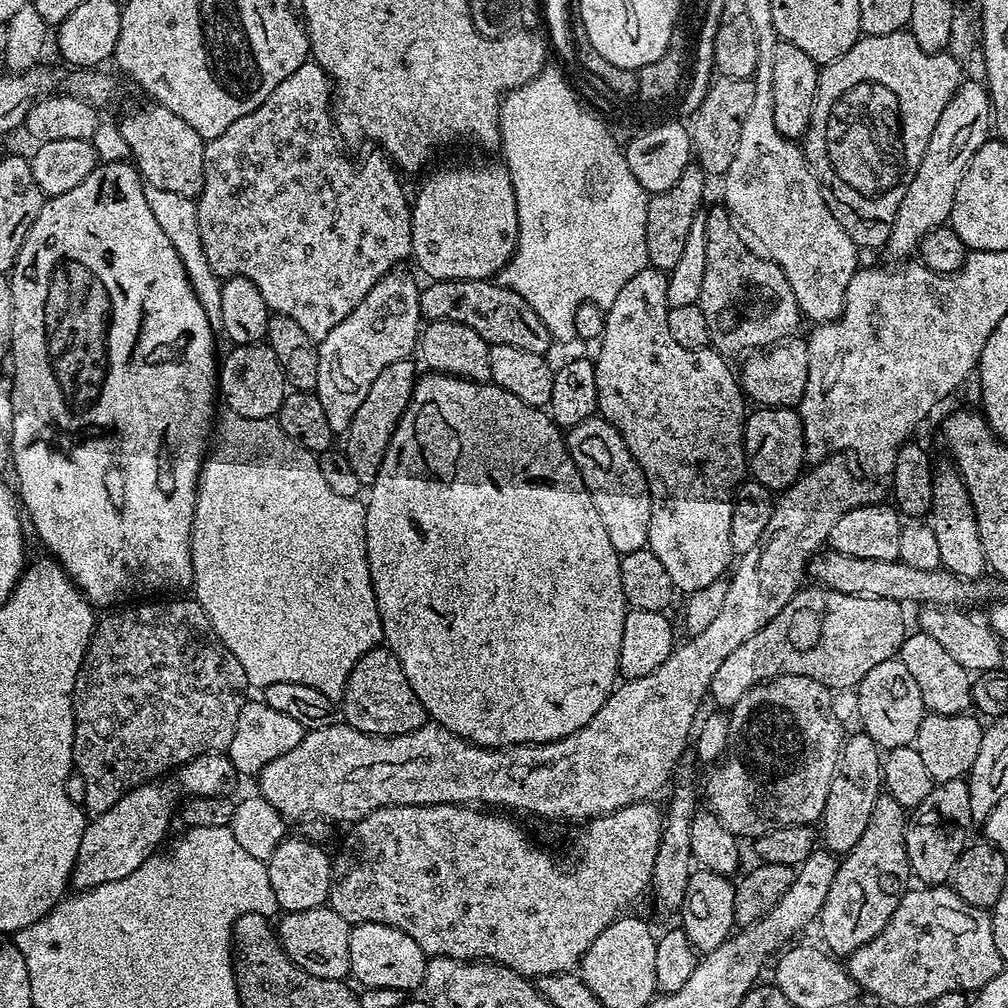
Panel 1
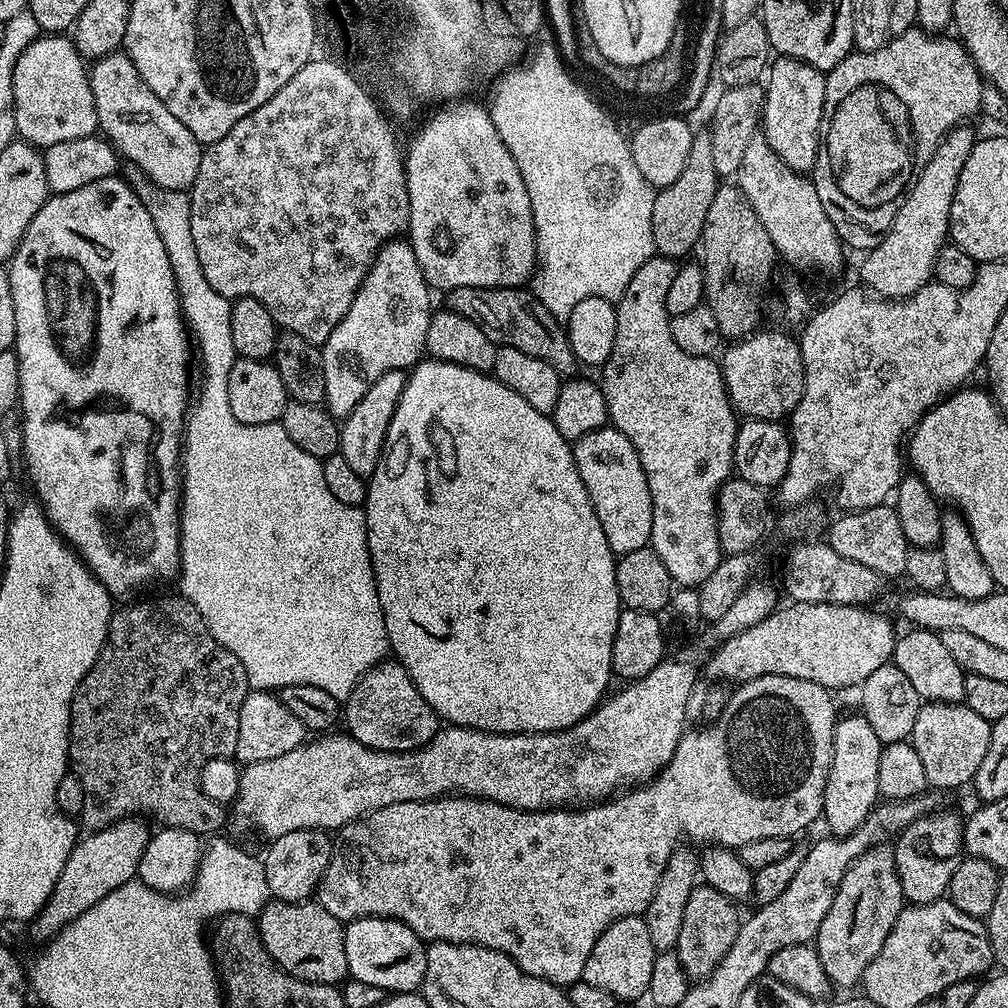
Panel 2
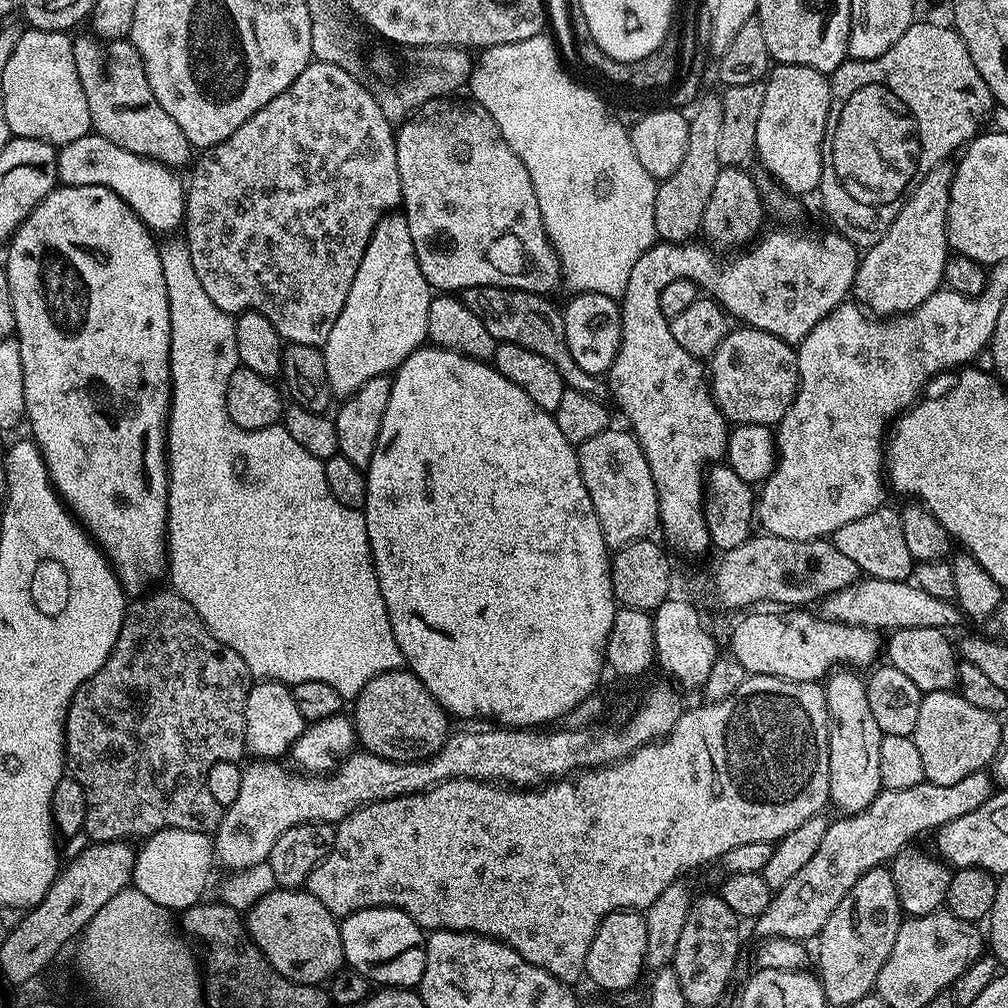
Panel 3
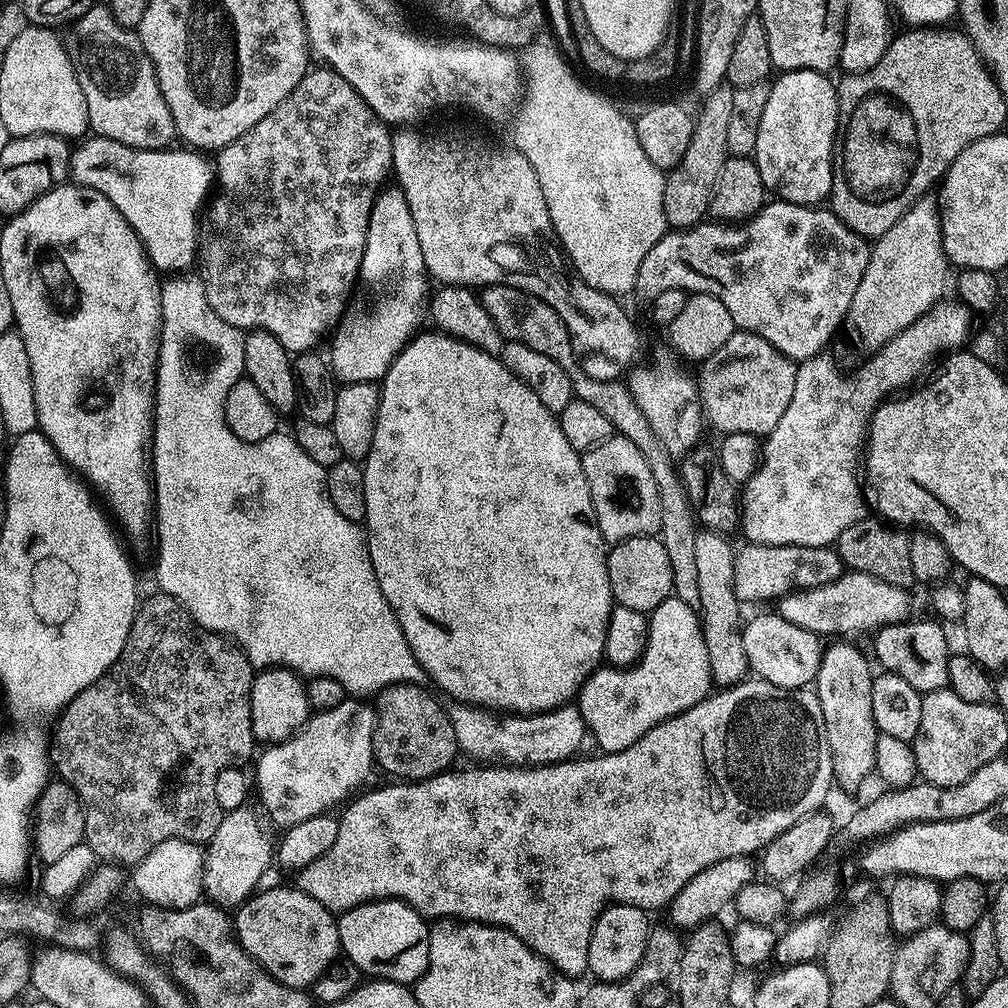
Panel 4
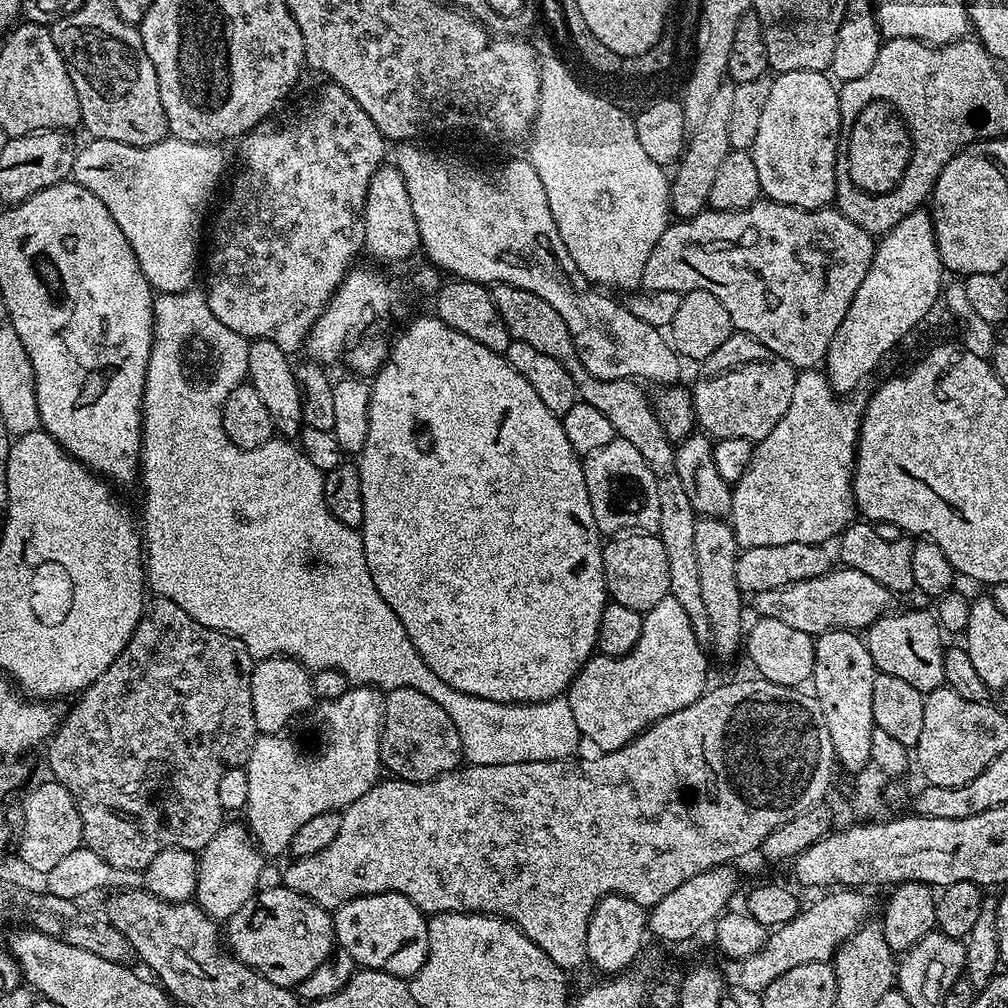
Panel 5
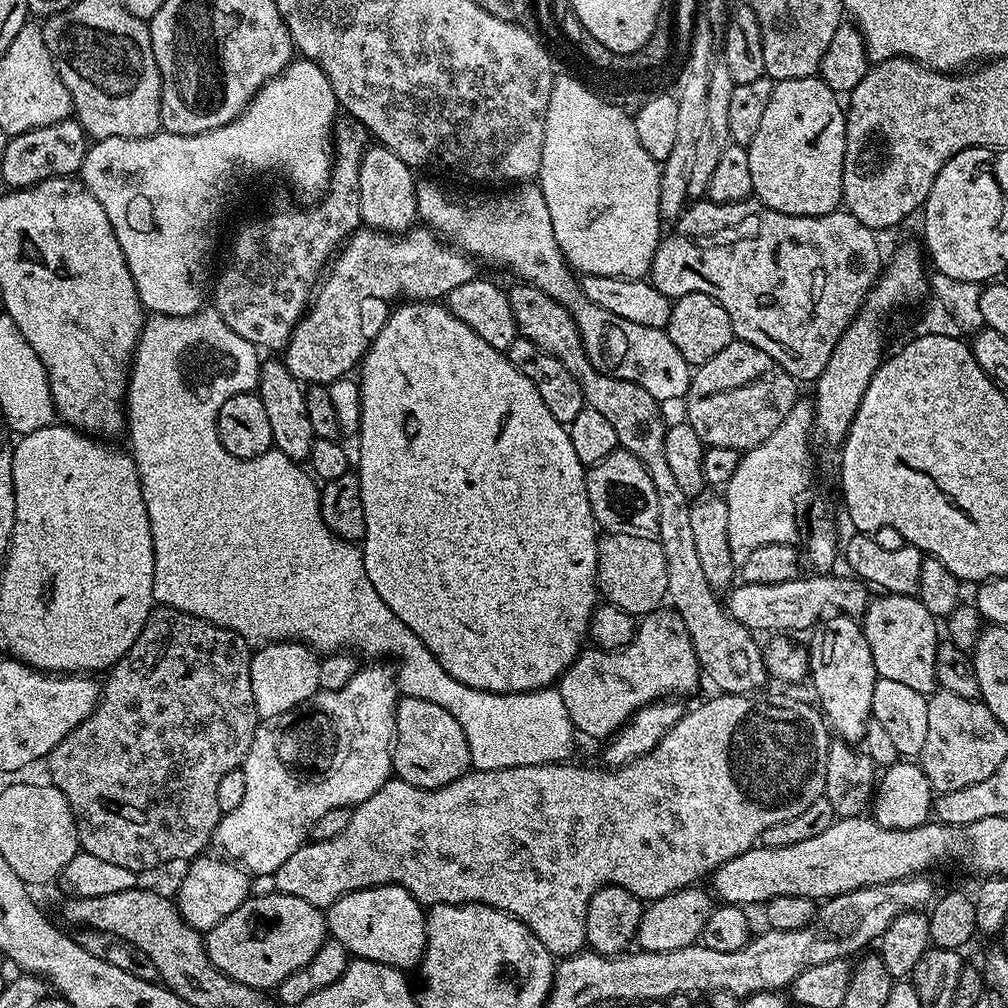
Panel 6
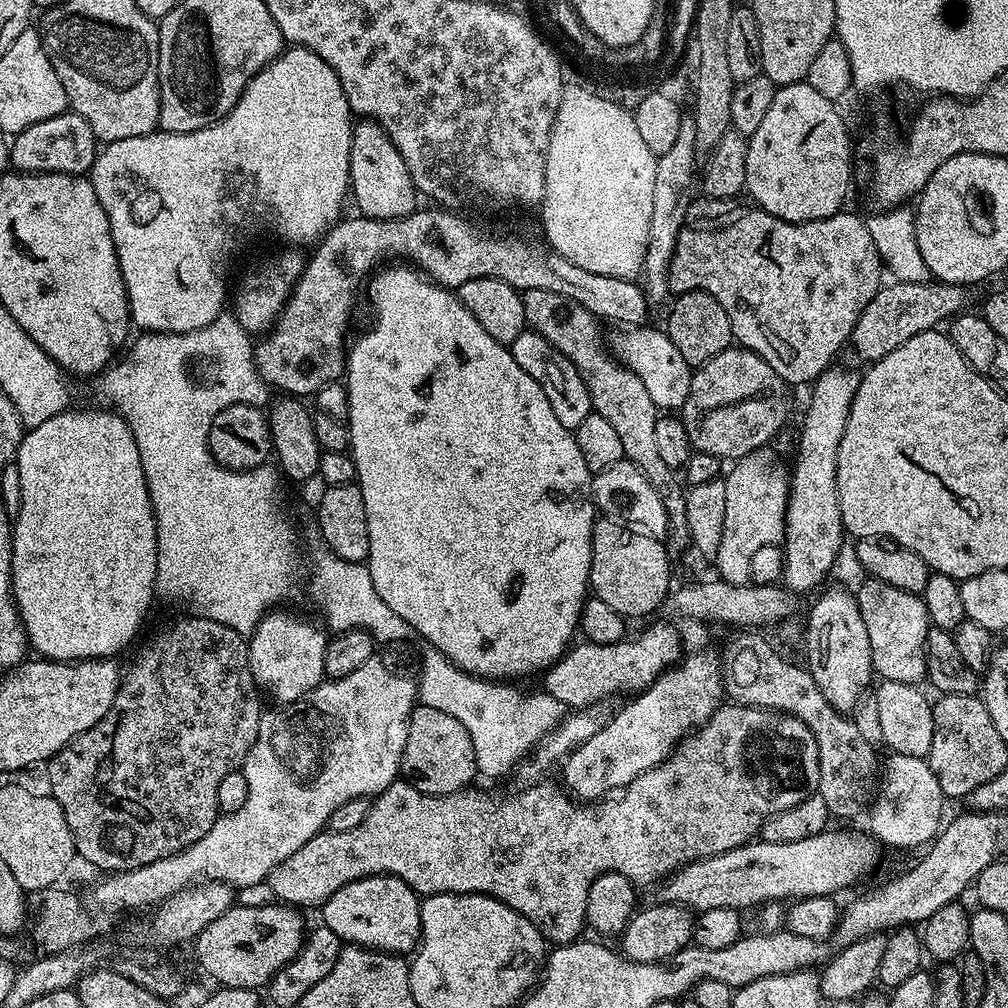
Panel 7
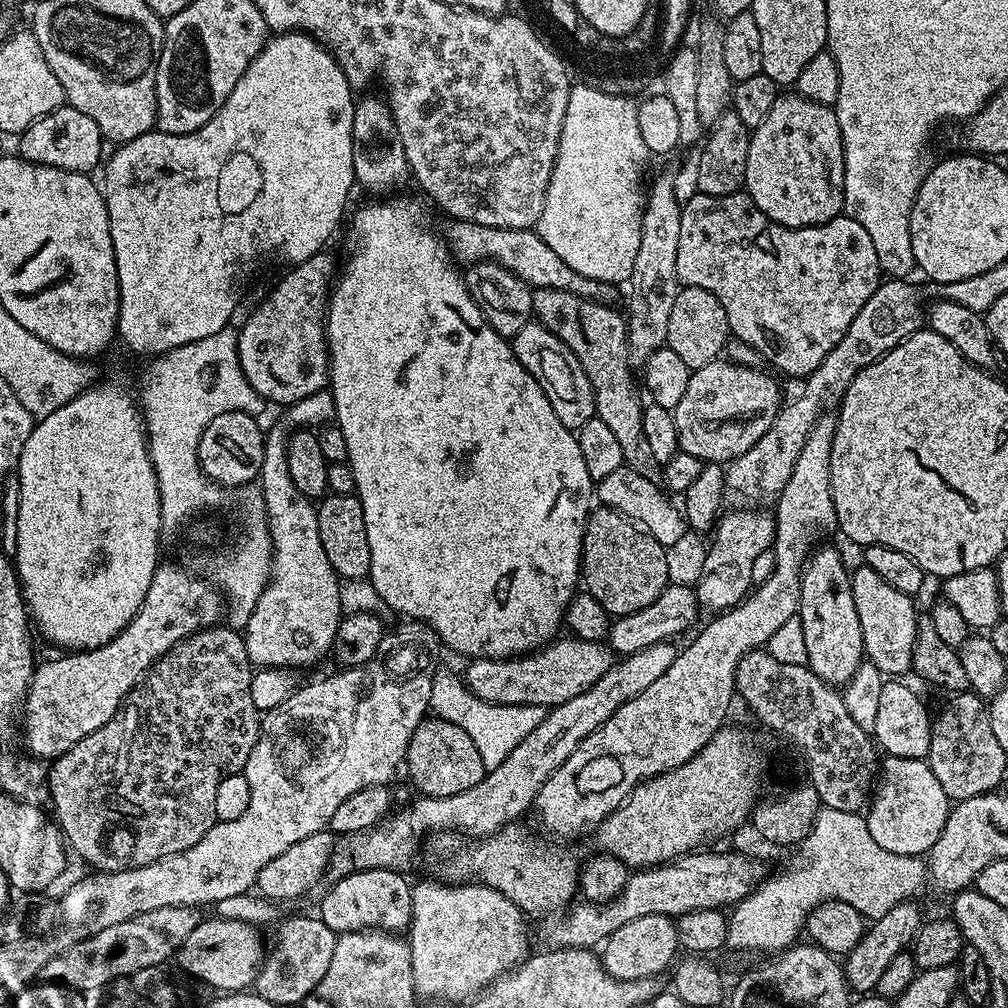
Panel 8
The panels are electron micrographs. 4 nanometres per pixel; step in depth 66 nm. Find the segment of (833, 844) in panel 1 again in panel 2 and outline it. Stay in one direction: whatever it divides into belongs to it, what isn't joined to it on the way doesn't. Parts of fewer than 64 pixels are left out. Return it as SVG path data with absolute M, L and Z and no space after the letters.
M863 714L841 715L836 722L832 739L832 761L824 787L823 823L828 823L827 831L833 836L849 836L866 822L878 803L878 758L881 742L874 734L874 726L866 722Z

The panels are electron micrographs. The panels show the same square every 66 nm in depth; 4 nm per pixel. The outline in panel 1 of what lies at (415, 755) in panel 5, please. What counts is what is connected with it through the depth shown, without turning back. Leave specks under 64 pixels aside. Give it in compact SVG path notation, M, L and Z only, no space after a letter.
M387 647L372 648L350 670L348 681L344 683L343 723L354 730L371 736L397 736L413 732L426 722L426 713L418 694L410 690L410 682L398 662L398 658Z

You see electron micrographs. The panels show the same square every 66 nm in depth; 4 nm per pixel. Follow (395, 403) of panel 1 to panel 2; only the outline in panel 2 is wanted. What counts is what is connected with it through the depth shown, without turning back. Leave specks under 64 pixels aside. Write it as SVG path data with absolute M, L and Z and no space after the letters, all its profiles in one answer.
M402 368L386 370L366 394L362 394L362 402L350 410L350 414L343 417L340 424L339 455L346 458L346 462L359 476L370 478L380 461L380 454L384 451L384 440L388 437L390 418L394 418L394 410L402 398L402 390L408 381L408 372Z

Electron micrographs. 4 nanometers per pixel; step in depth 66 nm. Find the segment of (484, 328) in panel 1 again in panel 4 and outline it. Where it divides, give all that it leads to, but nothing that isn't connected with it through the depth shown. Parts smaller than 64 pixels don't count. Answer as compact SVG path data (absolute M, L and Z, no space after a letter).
M489 284L479 293L479 297L486 314L490 314L490 318L494 318L494 326L498 326L498 330L503 334L505 341L522 342L522 346L530 346L530 350L538 350L538 354L546 354L546 358L558 362L558 366L572 384L573 397L582 402L590 402L590 406L594 406L594 410L600 411L606 418L606 422L610 422L613 433L630 438L630 442L634 442L634 446L638 446L638 450L642 450L642 454L648 459L650 474L654 474L654 482L658 486L658 498L662 506L662 526L658 535L660 541L666 546L666 555L670 557L670 570L674 570L673 595L682 598L687 604L697 605L698 574L696 572L694 542L698 531L698 521L689 505L687 492L684 489L684 483L677 467L675 470L672 466L671 457L662 447L654 432L650 430L650 424L646 422L646 416L638 410L638 404L634 402L632 391L628 388L627 383L620 380L590 378L590 374L586 374L586 370L582 370L582 366L576 358L576 352L572 348L572 336L566 330L566 322L562 322L562 318L558 318L556 311L550 306L546 306L546 302L542 298L531 296L529 292L523 292L514 286L506 286L505 284Z

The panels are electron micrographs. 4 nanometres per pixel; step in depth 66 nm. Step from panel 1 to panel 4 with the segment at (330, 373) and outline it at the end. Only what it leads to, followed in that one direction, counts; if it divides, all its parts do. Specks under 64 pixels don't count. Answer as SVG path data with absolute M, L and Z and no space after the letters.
M385 187L370 210L370 226L366 230L358 280L368 287L368 308L353 307L331 337L330 372L344 384L383 381L394 358L421 331L420 323L426 320L430 280L424 267L422 246L418 246L410 206L406 206L406 198L399 187Z

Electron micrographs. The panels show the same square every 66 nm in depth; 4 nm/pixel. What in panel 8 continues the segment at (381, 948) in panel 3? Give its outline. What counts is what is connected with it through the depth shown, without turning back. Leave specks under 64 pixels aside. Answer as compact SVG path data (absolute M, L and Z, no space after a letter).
M375 868L343 876L321 898L318 909L320 920L338 934L360 932L363 928L382 928L386 932L403 933L412 922L412 884L400 876L403 875L391 868Z

